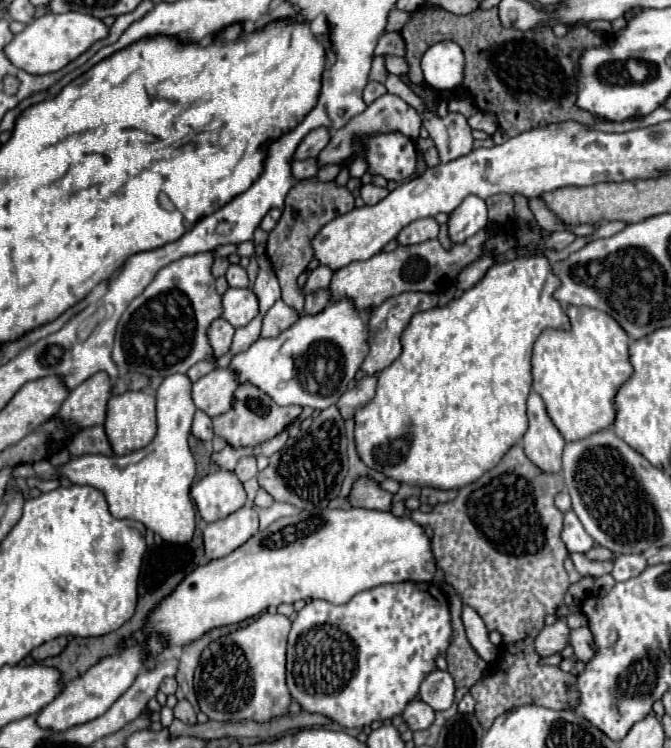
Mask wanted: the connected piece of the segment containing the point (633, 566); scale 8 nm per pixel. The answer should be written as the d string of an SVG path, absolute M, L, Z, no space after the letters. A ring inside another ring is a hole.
M619 555L613 563L613 579L615 581L627 581L631 577L637 577L647 567L647 561L643 555Z

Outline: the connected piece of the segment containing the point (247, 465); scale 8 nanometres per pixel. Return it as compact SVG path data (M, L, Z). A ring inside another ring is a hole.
M245 457L245 459L241 459L239 463L237 463L237 467L235 467L235 473L237 473L237 477L245 483L247 479L251 479L251 477L255 477L257 475L257 459L255 457Z

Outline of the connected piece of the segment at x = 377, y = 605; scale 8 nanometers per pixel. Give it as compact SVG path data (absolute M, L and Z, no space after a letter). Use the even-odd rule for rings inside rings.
M393 583L357 593L345 605L313 599L297 613L287 645L287 685L295 701L309 711L321 713L343 727L365 727L373 721L393 719L419 693L421 681L437 669L435 659L445 657L453 639L447 597L435 583Z

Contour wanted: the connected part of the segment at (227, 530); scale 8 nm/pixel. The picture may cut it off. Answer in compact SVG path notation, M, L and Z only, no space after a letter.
M245 505L239 511L231 513L225 519L217 519L209 523L203 531L203 541L205 541L205 555L209 559L221 559L247 543L251 535L257 533L259 521L257 513Z

